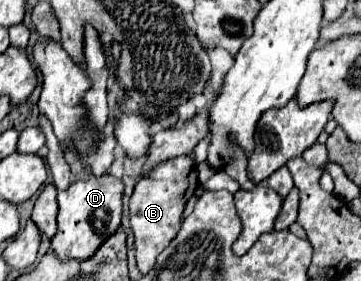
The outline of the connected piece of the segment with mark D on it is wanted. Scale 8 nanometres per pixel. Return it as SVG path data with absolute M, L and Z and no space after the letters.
M86 169L86 177L74 181L66 191L58 191L58 233L52 239L50 249L60 259L86 259L90 257L108 235L112 235L122 219L124 181L106 173L96 177Z

